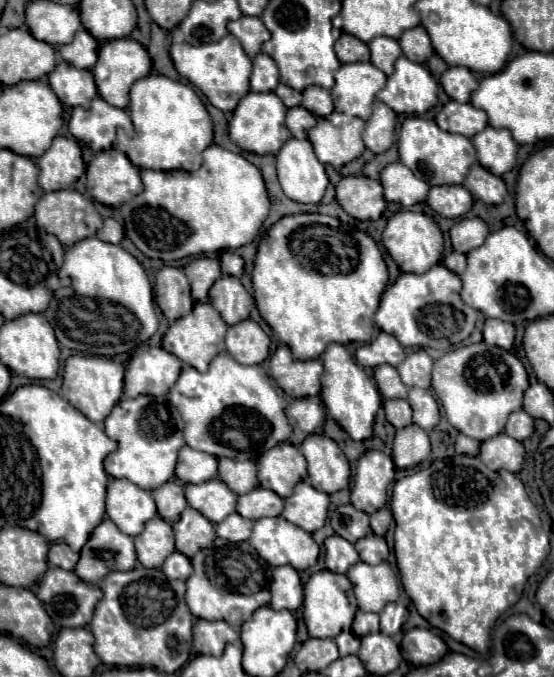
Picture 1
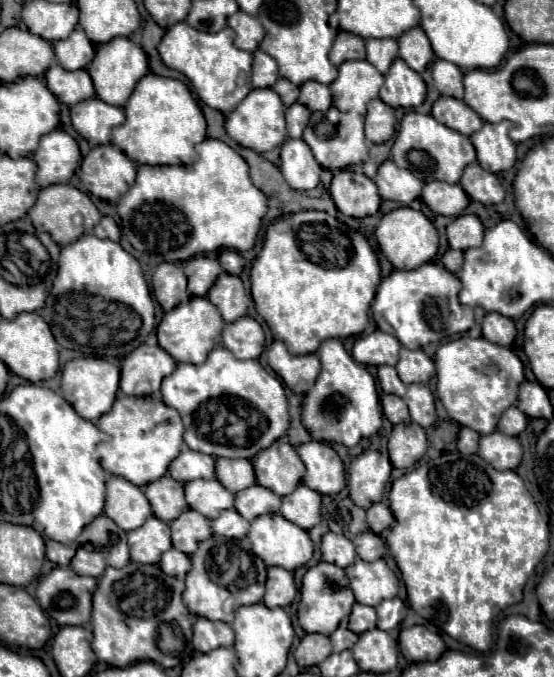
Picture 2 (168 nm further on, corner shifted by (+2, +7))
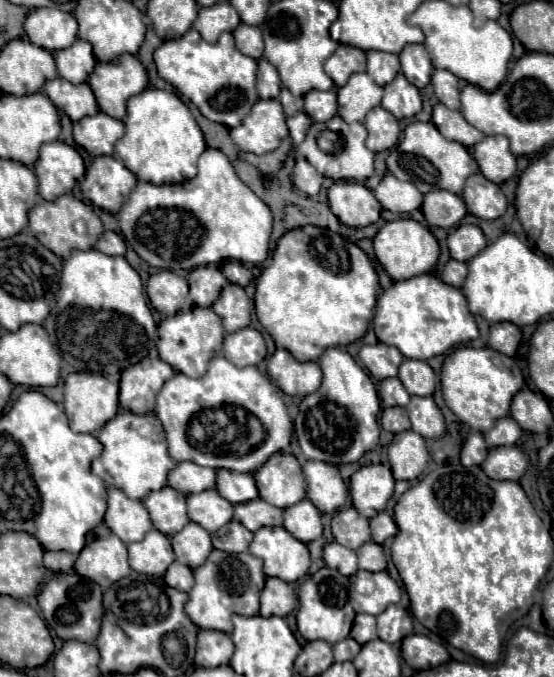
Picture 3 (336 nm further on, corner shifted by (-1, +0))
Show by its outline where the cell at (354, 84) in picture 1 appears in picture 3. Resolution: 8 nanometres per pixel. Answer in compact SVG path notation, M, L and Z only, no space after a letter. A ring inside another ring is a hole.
M353 73L345 87L337 89L339 97L339 115L347 123L363 121L365 115L381 103L383 89L367 75L367 73Z

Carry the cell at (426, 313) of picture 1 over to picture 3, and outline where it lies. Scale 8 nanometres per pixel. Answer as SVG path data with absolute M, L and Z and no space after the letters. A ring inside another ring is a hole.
M417 275L413 279L395 281L385 289L377 299L373 327L381 343L397 347L407 359L421 361L443 355L451 347L479 337L475 317L467 309L467 299L461 289L449 287L435 275Z

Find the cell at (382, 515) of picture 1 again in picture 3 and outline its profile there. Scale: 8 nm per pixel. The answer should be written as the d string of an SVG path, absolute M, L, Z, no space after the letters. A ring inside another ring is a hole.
M385 511L375 515L369 523L371 523L371 535L373 535L375 543L383 543L385 539L389 539L397 533L397 525L395 525L393 517L389 517Z

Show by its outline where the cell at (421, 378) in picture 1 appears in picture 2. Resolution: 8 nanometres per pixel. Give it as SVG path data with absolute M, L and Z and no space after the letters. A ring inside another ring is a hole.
M402 348L396 372L404 384L414 384L414 382L426 384L434 376L434 362L422 350Z

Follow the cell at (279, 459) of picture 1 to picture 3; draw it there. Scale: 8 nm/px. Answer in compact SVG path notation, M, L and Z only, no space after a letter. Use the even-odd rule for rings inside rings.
M277 453L259 471L255 471L259 497L275 507L291 507L305 499L305 477L293 455Z

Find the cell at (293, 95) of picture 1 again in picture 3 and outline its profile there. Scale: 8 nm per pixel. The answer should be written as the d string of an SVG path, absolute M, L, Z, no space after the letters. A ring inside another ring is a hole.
M289 89L281 91L279 101L281 101L283 109L285 109L285 115L289 115L289 117L295 115L295 113L299 113L299 111L303 111L303 99L301 97L293 97Z

